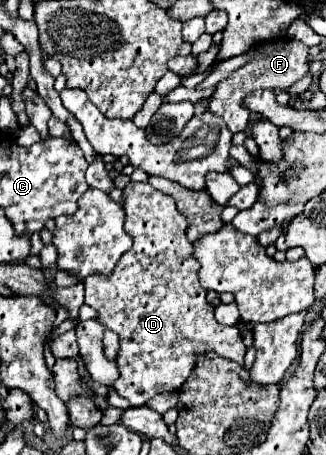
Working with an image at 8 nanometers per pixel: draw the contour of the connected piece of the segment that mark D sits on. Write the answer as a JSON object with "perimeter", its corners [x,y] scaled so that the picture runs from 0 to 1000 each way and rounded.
{"perimeter":[[[393,402],[374,420],[374,455],[387,464],[380,503],[411,525],[411,538],[368,565],[337,604],[282,600],[258,613],[258,631],[264,670],[294,679],[301,701],[368,741],[368,771],[356,785],[368,829],[350,837],[350,851],[405,895],[429,895],[479,864],[546,859],[583,824],[601,780],[656,771],[675,785],[748,798],[755,763],[724,719],[675,714],[656,701],[656,675],[638,670],[632,640],[607,626],[607,578],[583,556],[583,530],[571,521],[577,486],[540,459],[534,437],[479,420],[460,402]]]}

